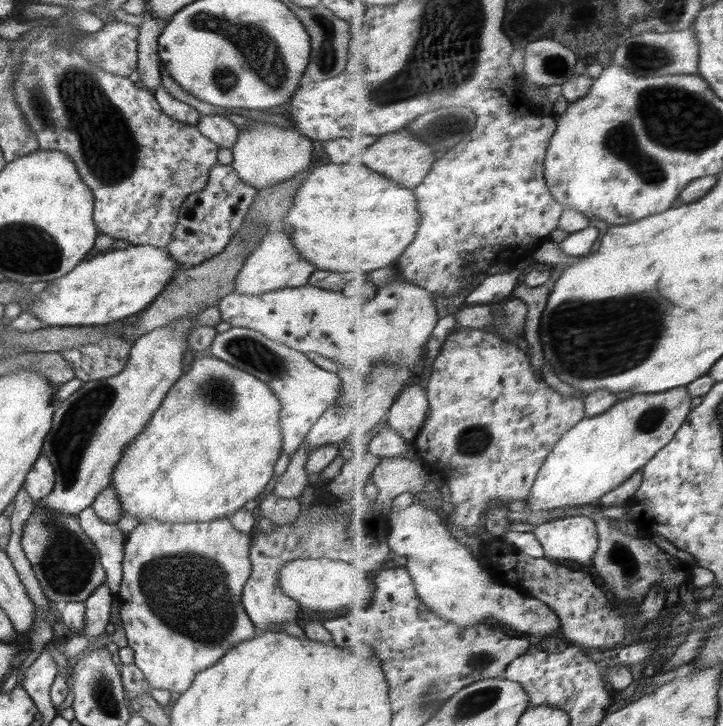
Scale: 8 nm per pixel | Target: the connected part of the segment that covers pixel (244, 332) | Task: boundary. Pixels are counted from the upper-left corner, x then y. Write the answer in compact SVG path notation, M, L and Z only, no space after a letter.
M232 327L223 334L217 333L209 346L212 356L228 362L232 366L260 378L264 384L270 386L274 396L280 402L280 436L282 436L282 450L292 456L304 442L310 427L328 410L334 406L336 398L340 396L342 381L333 368L331 371L318 367L306 357L288 345L273 342L255 332L241 327Z

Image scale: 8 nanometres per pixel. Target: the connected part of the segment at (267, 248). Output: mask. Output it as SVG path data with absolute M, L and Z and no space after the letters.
M279 227L270 230L261 238L259 245L244 260L242 268L234 279L234 293L259 295L272 290L300 287L308 284L310 275L316 268L298 255L296 246Z

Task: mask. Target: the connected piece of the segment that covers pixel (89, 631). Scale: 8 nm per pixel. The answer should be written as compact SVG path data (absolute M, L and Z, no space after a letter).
M106 582L96 588L96 590L84 600L86 611L84 611L84 631L82 636L92 640L104 634L106 625L110 622L112 602L116 599L112 596L110 588Z

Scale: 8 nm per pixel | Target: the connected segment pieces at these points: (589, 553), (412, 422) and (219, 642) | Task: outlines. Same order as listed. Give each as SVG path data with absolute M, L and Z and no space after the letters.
M568 516L548 521L534 529L538 540L544 545L546 557L558 560L571 560L583 565L593 564L601 546L601 534L597 522L592 517Z
M410 385L406 389L387 416L387 422L392 428L396 428L412 442L424 429L428 413L431 409L429 391L418 385Z
M229 517L218 518L208 522L158 522L156 518L144 518L142 522L131 530L124 543L124 559L122 559L122 581L118 587L116 599L121 608L119 616L122 626L126 632L128 645L134 651L134 665L142 672L151 689L168 690L170 693L179 695L190 689L194 678L198 672L214 666L230 648L234 648L238 642L250 640L258 635L258 630L252 624L247 612L240 602L240 594L244 590L244 585L252 572L252 562L249 558L251 534L246 534L236 530L232 526Z

